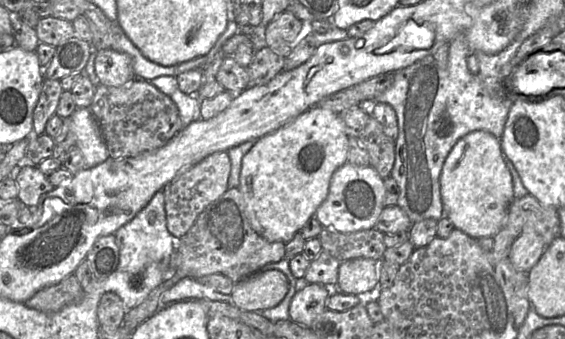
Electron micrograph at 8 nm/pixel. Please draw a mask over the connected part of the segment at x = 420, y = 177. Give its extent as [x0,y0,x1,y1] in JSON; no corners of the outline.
[360,31,516,223]

